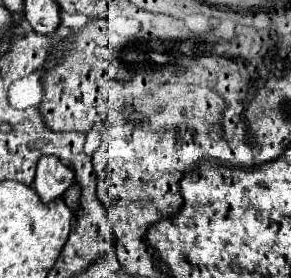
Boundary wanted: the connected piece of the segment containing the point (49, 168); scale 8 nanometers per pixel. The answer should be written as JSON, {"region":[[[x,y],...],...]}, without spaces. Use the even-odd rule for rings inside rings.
{"region":[[[42,156],[36,168],[34,178],[34,190],[42,198],[42,202],[52,202],[56,198],[62,198],[66,190],[76,182],[74,172],[64,166],[56,156]]]}

